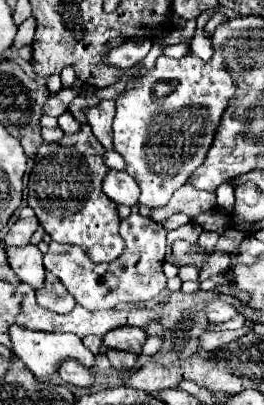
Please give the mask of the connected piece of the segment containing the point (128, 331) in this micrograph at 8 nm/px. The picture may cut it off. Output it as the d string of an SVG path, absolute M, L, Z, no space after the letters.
M125 326L125 328L117 328L113 332L107 332L103 336L103 346L101 346L101 354L107 348L115 348L115 350L125 350L125 352L133 352L133 354L141 354L143 344L147 342L147 332L143 328L135 328L135 326Z

